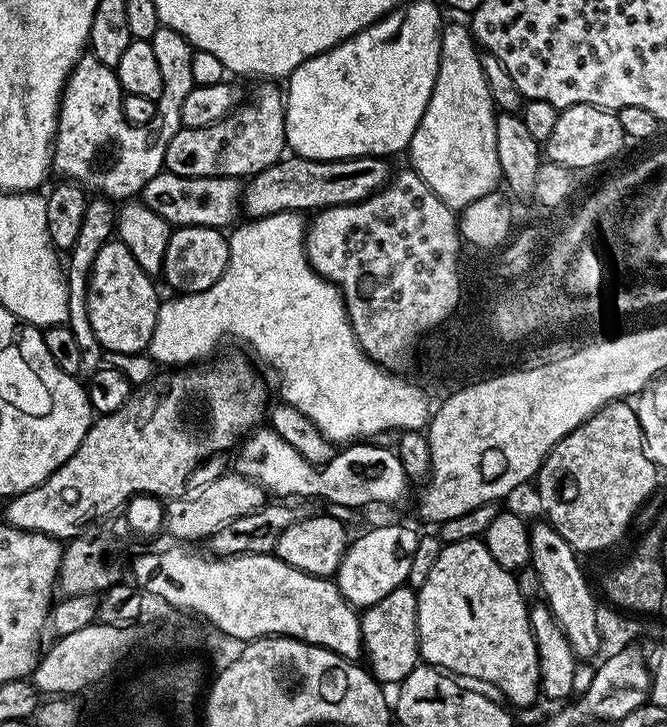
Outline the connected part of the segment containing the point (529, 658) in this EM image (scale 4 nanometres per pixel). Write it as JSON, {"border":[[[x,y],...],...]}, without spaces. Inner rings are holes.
{"border":[[[483,539],[444,544],[438,554],[438,562],[434,562],[434,570],[430,570],[426,582],[416,592],[416,601],[420,658],[425,665],[468,682],[481,680],[484,684],[493,684],[513,709],[530,707],[536,696],[538,700],[541,695],[540,671],[538,650],[534,646],[534,634],[528,621],[529,601],[524,599],[516,585],[515,575],[490,558],[490,550],[484,545]]]}

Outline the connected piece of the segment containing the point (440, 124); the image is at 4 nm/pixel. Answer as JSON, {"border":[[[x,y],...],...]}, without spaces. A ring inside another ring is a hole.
{"border":[[[464,24],[443,25],[440,33],[440,65],[426,114],[414,130],[414,138],[408,143],[406,156],[412,159],[410,168],[418,173],[438,198],[453,211],[458,212],[480,197],[491,195],[501,183],[502,173],[498,166],[498,144],[494,138],[498,109],[492,102],[490,86],[486,86],[486,74],[482,74],[482,62],[478,45],[471,27]]]}

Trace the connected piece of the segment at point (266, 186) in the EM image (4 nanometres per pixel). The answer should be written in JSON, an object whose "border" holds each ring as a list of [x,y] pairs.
{"border":[[[292,154],[262,170],[243,185],[242,208],[245,213],[249,212],[249,217],[259,218],[279,212],[308,214],[321,208],[353,204],[367,196],[373,196],[388,183],[388,164],[389,161],[382,156],[355,156],[349,160],[308,160],[304,156]]]}

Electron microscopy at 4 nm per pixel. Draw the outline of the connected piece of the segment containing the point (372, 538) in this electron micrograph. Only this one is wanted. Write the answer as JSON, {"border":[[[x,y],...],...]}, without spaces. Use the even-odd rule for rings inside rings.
{"border":[[[384,524],[381,528],[372,528],[369,532],[364,532],[360,537],[353,539],[344,552],[342,562],[338,566],[334,583],[336,589],[347,598],[348,603],[357,610],[369,608],[374,602],[386,598],[390,590],[401,587],[407,581],[410,574],[410,562],[414,558],[414,546],[418,546],[420,536],[412,528],[407,528],[404,524]]]}

